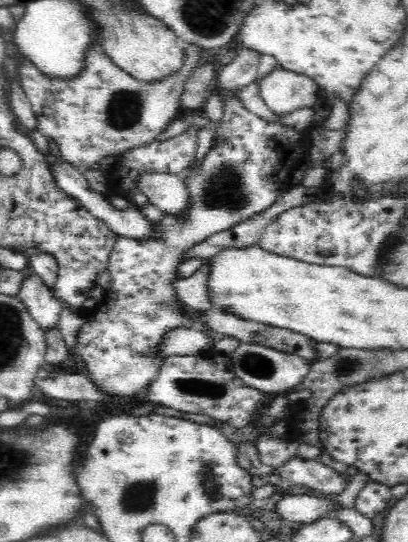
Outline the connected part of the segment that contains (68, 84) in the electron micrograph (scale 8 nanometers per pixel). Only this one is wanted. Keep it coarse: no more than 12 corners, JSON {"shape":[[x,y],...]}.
{"shape":[[98,42],[76,79],[20,58],[35,130],[82,171],[150,145],[183,113],[209,58],[157,82],[114,64]]}

